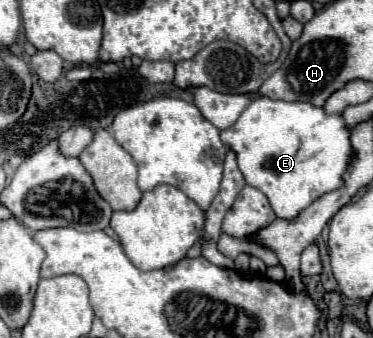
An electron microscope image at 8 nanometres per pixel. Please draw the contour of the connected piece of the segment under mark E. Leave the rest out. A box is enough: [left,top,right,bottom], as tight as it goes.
[220,95,352,221]

